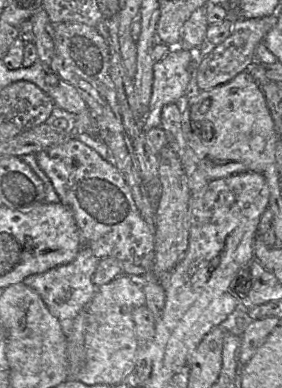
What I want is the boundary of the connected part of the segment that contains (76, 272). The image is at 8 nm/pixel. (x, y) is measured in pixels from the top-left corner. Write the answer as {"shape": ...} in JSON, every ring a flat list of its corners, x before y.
{"shape":[[82,246,71,262,54,267,44,273,30,275,23,280,23,283,41,297,50,313,59,320,62,331,66,335,70,333,76,316,86,309,97,290,92,277,98,261,99,258,90,249]]}

